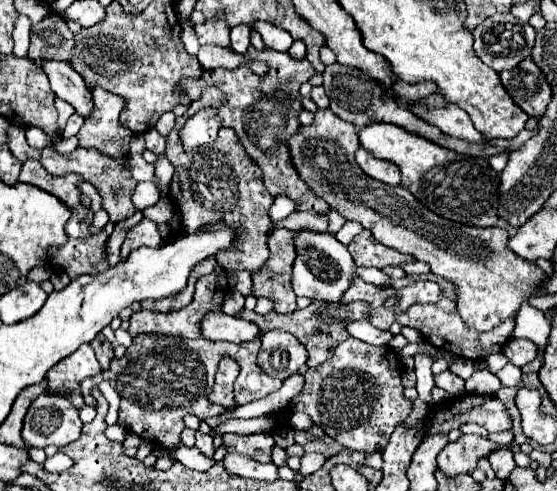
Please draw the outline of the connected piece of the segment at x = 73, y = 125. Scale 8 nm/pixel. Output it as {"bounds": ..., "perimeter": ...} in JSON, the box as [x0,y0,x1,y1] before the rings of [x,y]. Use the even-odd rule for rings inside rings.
{"bounds":[62,115,84,137],"perimeter":[[[72,115],[70,119],[68,119],[68,123],[66,123],[66,127],[64,127],[64,131],[62,131],[62,137],[72,137],[72,135],[76,135],[78,131],[80,131],[80,127],[82,127],[82,123],[84,123],[84,117],[80,117],[80,115]]]}

